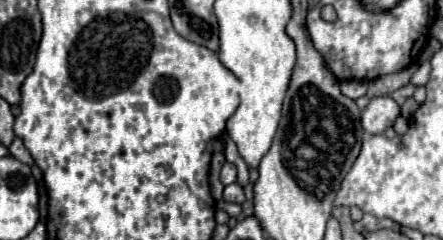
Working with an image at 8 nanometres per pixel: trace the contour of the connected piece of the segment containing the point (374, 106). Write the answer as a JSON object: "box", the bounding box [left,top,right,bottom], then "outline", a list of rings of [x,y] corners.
{"box":[361,97,401,133],"outline":[[[373,97],[361,113],[361,125],[365,133],[383,133],[393,125],[397,115],[401,113],[399,105],[391,97]]]}

